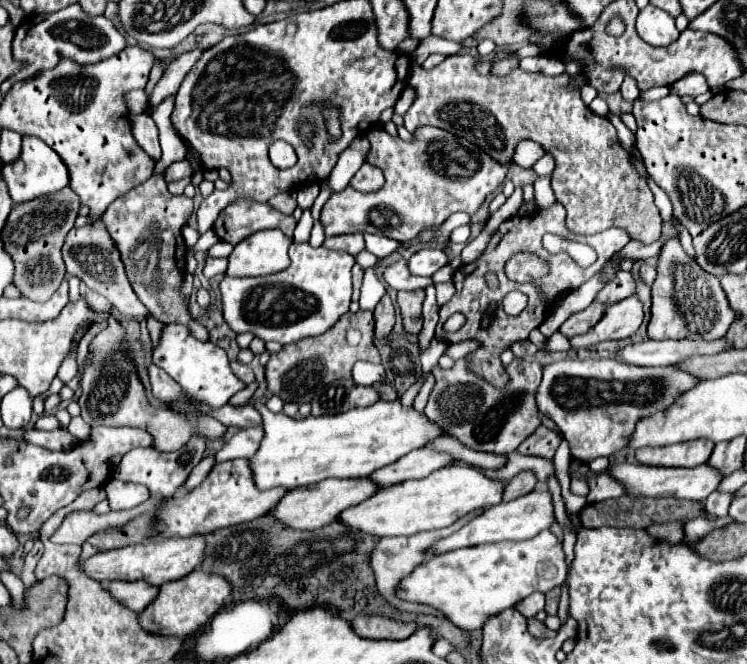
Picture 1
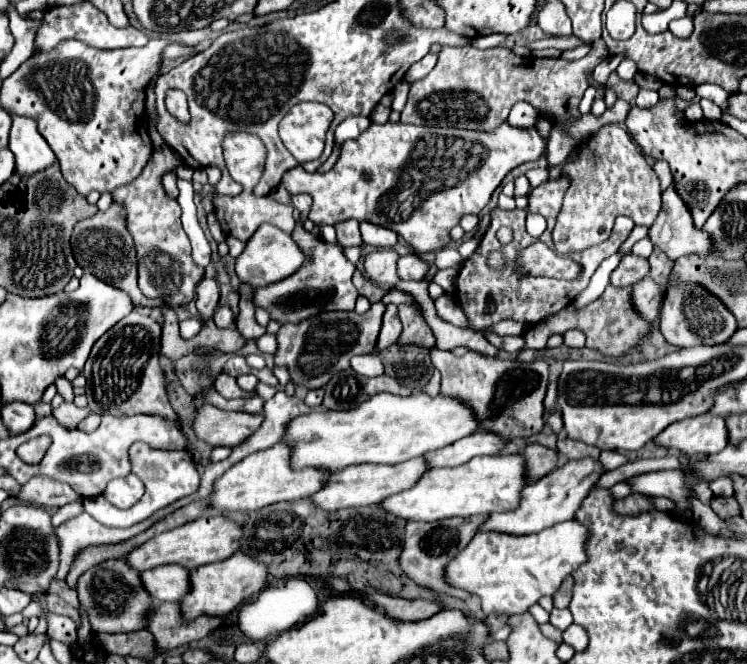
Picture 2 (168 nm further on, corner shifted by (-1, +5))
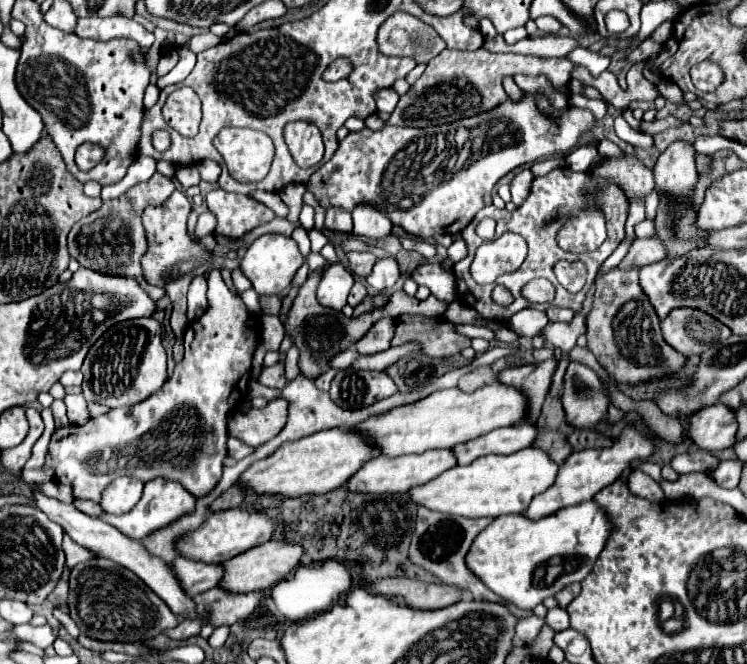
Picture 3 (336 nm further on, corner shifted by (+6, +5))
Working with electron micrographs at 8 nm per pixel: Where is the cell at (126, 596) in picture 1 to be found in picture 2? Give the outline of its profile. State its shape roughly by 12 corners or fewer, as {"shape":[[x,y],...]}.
{"shape":[[179,564],[141,572],[157,602],[181,600],[191,572]]}

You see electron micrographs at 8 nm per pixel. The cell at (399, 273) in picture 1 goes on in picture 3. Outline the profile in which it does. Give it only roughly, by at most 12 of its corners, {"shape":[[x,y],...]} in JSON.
{"shape":[[348,252],[350,270],[366,278],[378,258],[370,252]]}

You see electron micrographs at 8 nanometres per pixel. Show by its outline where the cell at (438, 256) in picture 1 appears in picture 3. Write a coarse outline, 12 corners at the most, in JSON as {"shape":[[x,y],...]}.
{"shape":[[382,258],[366,282],[376,290],[388,290],[402,274],[394,258]]}

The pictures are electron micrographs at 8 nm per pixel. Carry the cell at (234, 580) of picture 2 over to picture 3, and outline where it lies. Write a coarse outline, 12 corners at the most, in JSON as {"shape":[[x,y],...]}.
{"shape":[[266,542],[226,564],[230,594],[274,586],[300,562],[298,544]]}

